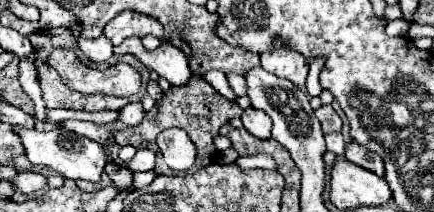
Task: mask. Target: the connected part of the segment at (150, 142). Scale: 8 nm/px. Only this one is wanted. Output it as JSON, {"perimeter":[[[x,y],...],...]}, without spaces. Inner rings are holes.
{"perimeter":[[[192,75],[192,79],[188,81],[188,85],[184,85],[184,87],[172,87],[170,91],[164,93],[161,101],[142,119],[140,125],[118,131],[116,133],[116,143],[118,145],[132,145],[136,149],[146,147],[146,149],[156,151],[156,169],[154,171],[158,175],[178,175],[180,171],[172,171],[172,169],[166,167],[160,149],[156,147],[156,135],[162,129],[168,129],[168,127],[180,127],[180,129],[184,129],[192,137],[192,141],[194,141],[194,145],[198,149],[196,167],[206,167],[212,161],[216,161],[218,151],[214,147],[214,137],[220,135],[220,127],[226,125],[232,117],[240,117],[240,115],[242,115],[242,109],[236,103],[228,101],[226,97],[222,97],[210,83],[206,83],[198,75]]]}

